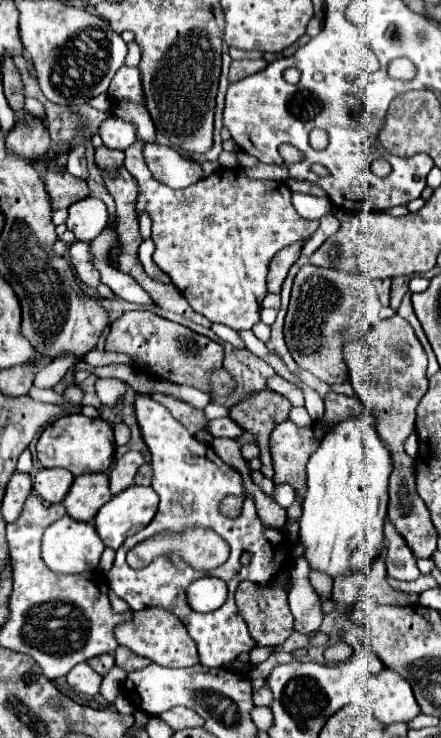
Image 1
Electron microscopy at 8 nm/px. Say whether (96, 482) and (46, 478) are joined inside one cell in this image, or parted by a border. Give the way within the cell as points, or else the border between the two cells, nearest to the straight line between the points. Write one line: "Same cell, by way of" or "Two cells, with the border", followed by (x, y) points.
Two cells, with the border (62, 503), (63, 499), (67, 496), (67, 493), (69, 492), (71, 485), (73, 484), (74, 477)

